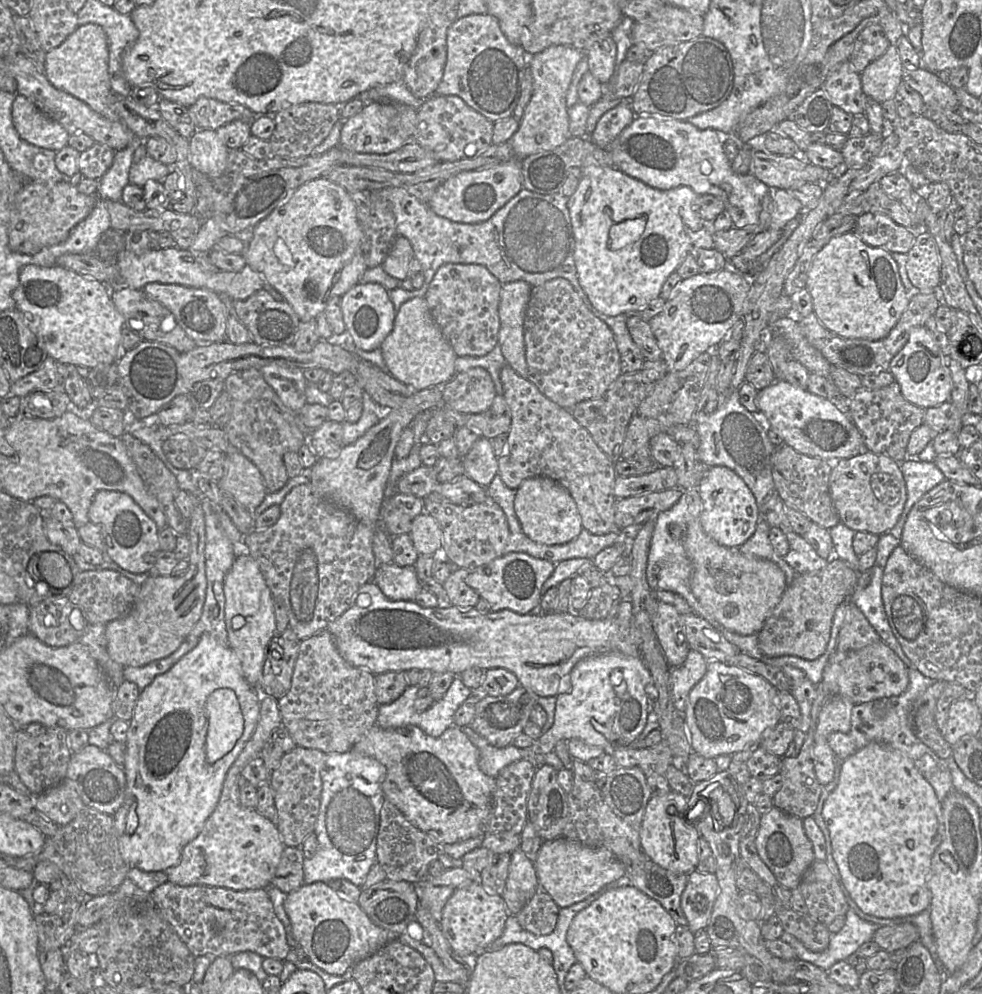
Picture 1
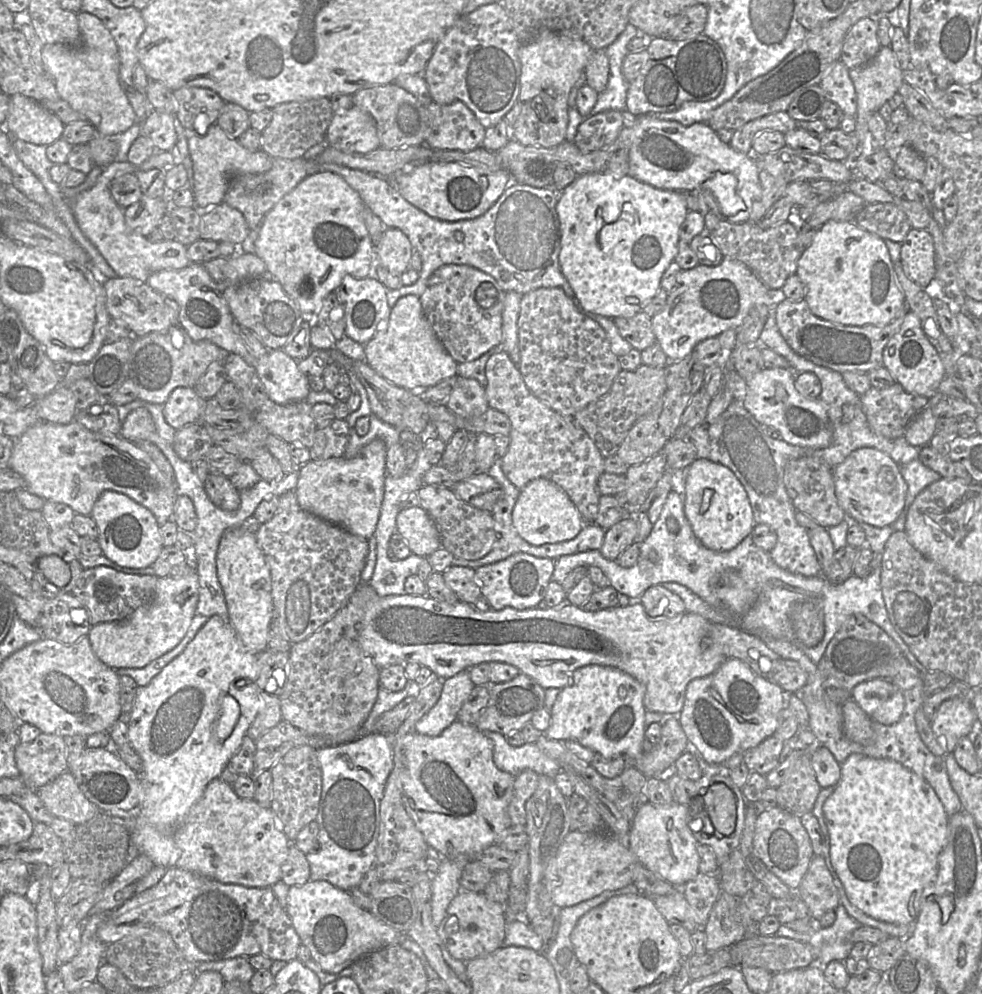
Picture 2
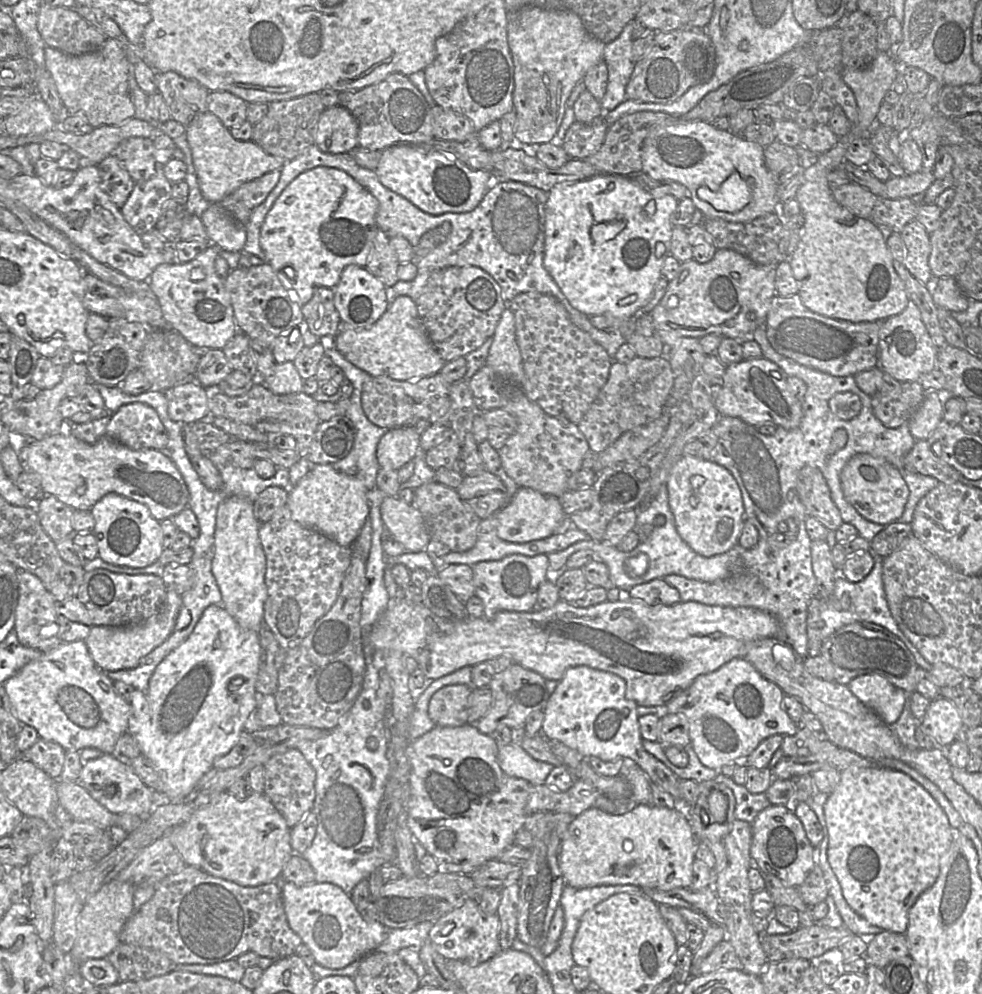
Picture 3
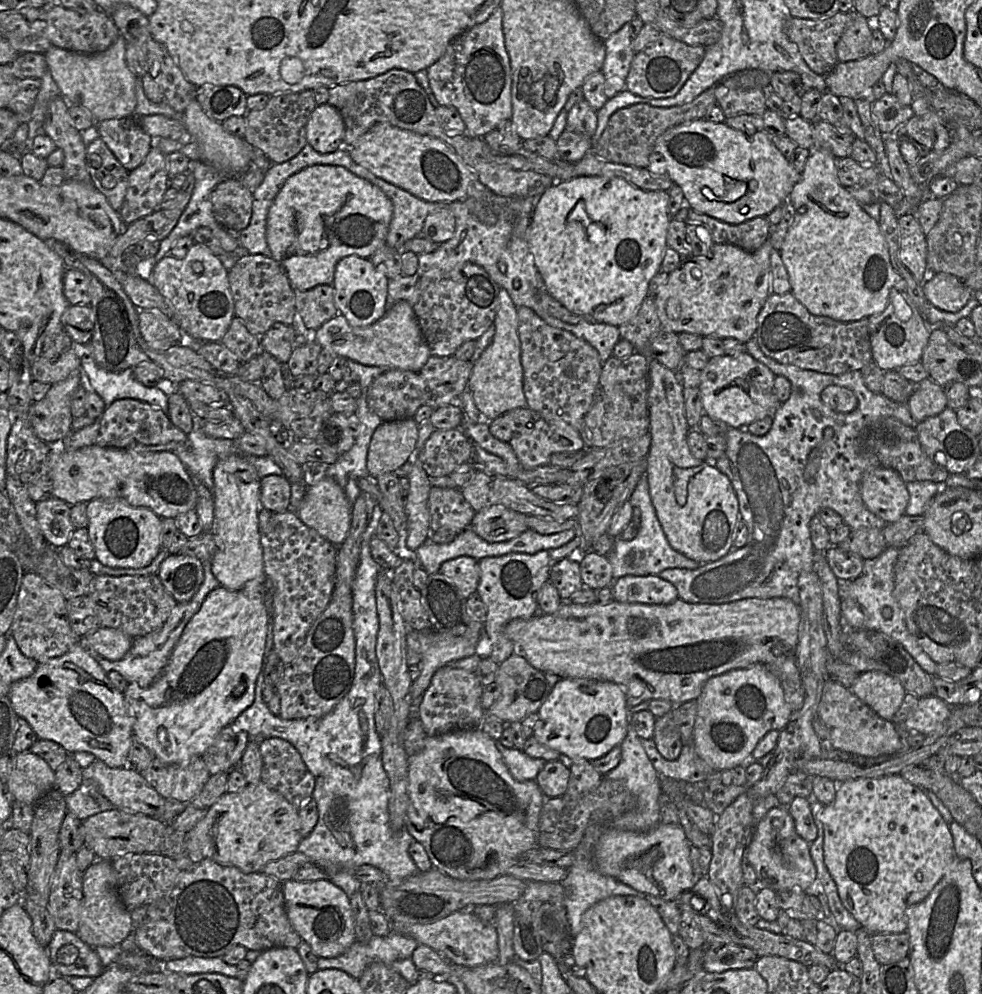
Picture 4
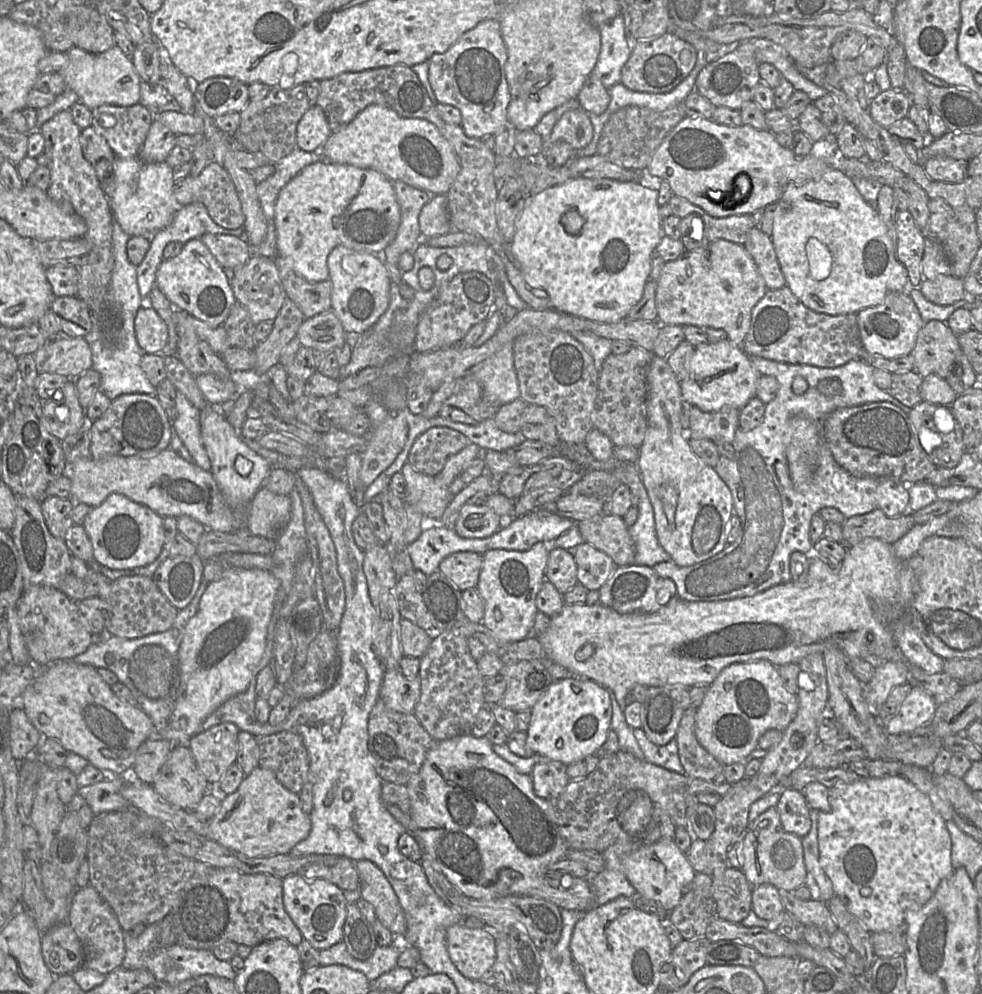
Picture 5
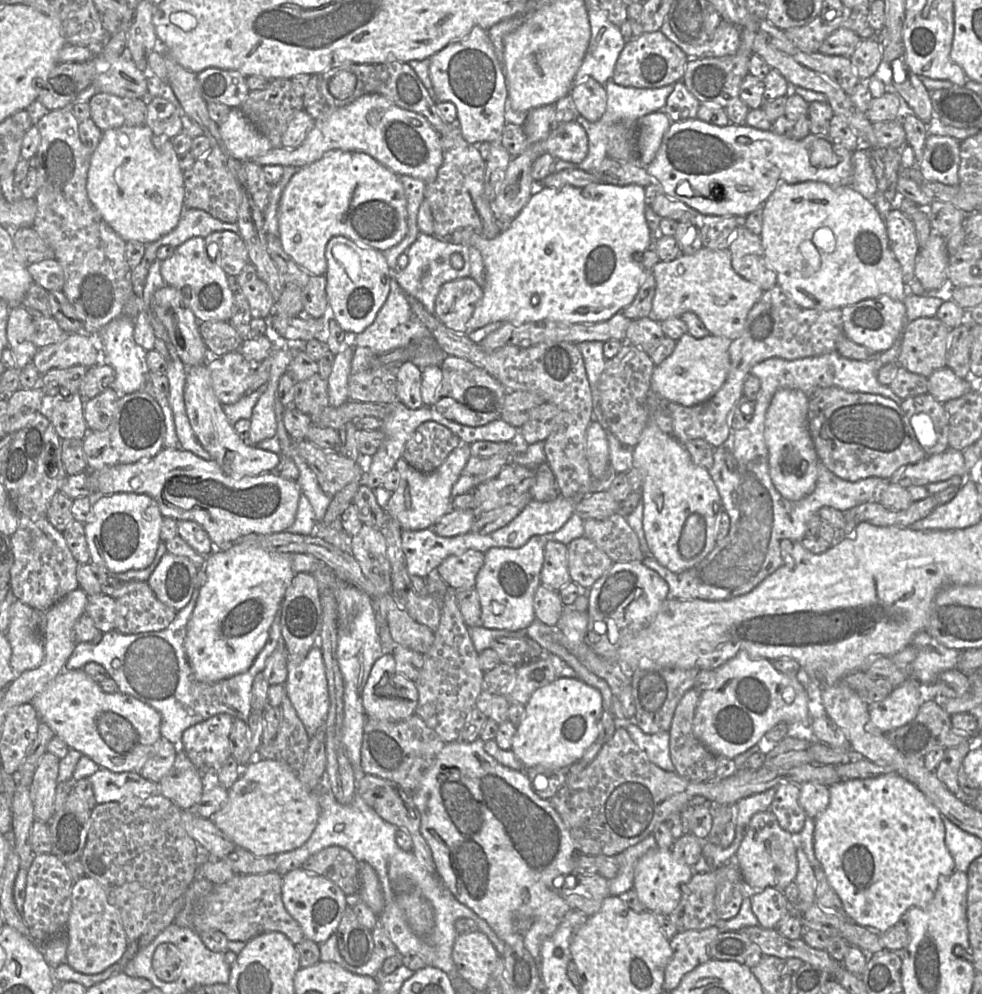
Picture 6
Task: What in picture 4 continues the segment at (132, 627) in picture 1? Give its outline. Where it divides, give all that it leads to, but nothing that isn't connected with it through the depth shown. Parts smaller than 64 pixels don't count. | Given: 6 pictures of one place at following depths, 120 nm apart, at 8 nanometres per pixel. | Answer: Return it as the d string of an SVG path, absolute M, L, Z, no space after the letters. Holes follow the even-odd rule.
M102 626L81 638L91 652L110 661L122 659L131 648L133 640L120 630Z

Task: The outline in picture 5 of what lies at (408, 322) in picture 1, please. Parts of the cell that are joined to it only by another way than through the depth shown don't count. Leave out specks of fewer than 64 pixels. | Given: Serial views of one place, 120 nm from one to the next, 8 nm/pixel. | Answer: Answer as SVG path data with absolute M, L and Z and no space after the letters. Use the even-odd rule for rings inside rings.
M330 309L303 321L296 338L303 347L334 352L347 343L347 333L337 315Z

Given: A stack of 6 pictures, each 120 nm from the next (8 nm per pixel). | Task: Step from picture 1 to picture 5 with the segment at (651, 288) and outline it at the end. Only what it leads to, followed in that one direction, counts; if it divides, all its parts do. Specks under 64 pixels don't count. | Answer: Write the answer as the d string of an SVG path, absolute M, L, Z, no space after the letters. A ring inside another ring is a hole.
M572 178L562 184L549 187L539 193L530 196L528 201L518 215L515 222L515 233L509 243L509 250L512 256L518 261L521 267L524 281L532 287L537 297L546 298L550 301L551 310L582 317L592 321L603 323L614 323L627 317L629 311L641 299L644 286L649 280L651 272L651 259L657 245L663 235L662 219L659 214L658 190L642 186L636 181L621 182L609 178L589 179Z

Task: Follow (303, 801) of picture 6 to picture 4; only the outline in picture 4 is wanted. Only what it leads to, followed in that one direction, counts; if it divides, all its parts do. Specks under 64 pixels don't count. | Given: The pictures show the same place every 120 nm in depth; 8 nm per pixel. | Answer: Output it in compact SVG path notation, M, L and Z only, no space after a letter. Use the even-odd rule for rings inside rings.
M259 781L236 793L224 793L210 806L205 816L185 834L185 853L195 863L211 859L244 873L260 873L269 862L294 853L302 839L299 810Z

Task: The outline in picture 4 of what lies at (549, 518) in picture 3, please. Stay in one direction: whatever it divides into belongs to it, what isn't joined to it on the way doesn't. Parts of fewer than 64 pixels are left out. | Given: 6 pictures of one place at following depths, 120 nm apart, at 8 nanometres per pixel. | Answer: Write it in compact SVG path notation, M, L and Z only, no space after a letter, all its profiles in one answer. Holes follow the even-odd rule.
M493 505L475 513L470 528L488 542L504 542L518 537L529 528L526 517L516 510Z

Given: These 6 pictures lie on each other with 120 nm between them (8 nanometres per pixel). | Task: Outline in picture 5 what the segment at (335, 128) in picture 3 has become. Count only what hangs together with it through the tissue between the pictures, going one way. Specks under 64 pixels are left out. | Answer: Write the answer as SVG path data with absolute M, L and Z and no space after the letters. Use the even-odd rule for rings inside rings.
M312 105L297 124L297 147L307 152L320 152L331 133L323 110Z

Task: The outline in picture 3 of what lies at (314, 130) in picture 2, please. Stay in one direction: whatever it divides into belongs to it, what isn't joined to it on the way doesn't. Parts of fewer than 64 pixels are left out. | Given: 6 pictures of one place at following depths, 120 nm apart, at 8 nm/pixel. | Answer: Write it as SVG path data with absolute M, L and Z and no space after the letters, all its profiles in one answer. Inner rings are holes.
M317 92L270 102L267 114L253 125L252 141L274 157L292 160L315 143L317 124L324 109Z

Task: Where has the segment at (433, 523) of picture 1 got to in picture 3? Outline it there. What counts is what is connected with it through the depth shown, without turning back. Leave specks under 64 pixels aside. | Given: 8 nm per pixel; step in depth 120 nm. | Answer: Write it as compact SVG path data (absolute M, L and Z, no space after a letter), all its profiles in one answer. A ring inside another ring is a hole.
M387 495L380 507L381 517L396 539L408 552L420 552L426 549L431 535L421 512L412 503L398 496Z

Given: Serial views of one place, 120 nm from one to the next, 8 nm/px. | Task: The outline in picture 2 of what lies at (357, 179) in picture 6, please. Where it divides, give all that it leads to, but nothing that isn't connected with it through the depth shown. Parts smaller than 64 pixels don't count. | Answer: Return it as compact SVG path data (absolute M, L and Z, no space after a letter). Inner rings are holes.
M322 171L302 180L273 206L261 222L254 253L263 260L271 278L280 283L307 317L316 316L324 298L340 286L345 275L363 279L375 273L375 250L363 218L364 207L360 195L343 177ZM287 251L294 256L293 265L285 263Z

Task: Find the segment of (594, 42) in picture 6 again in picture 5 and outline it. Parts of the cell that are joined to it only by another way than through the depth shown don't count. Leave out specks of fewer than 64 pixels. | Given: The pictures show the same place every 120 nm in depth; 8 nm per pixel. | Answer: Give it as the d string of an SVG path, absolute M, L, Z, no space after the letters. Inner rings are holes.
M622 15L597 29L601 48L591 76L599 79L604 87L609 89L620 83L621 70L631 54L632 42L625 36Z

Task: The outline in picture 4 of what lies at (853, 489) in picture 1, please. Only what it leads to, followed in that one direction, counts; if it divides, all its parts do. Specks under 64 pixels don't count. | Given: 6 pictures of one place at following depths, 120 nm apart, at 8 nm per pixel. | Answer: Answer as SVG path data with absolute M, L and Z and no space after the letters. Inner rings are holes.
M883 467L863 475L861 496L865 506L887 524L898 521L906 515L909 493L900 475Z

